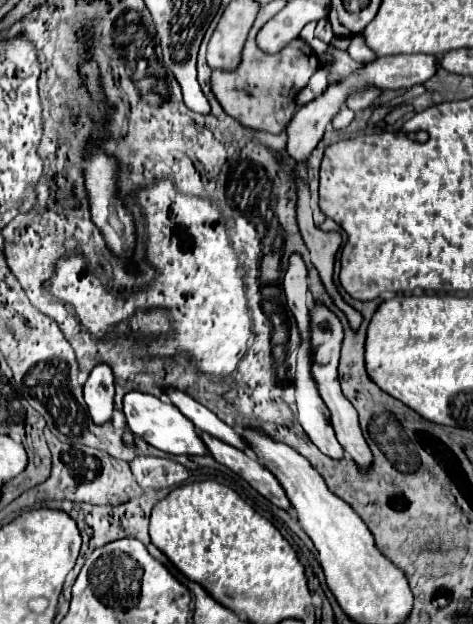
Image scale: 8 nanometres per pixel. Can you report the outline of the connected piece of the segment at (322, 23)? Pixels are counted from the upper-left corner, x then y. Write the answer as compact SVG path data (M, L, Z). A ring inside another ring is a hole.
M327 17L322 18L318 21L317 27L315 28L314 35L316 38L329 44L331 39L335 36L331 24ZM327 26L327 27L326 27Z

